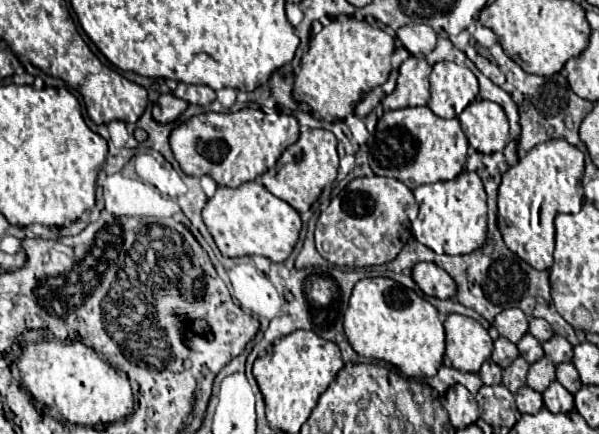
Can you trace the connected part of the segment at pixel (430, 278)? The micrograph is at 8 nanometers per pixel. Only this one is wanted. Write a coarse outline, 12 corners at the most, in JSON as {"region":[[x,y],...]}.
{"region":[[417,263],[411,273],[427,297],[449,299],[455,281],[435,263]]}

